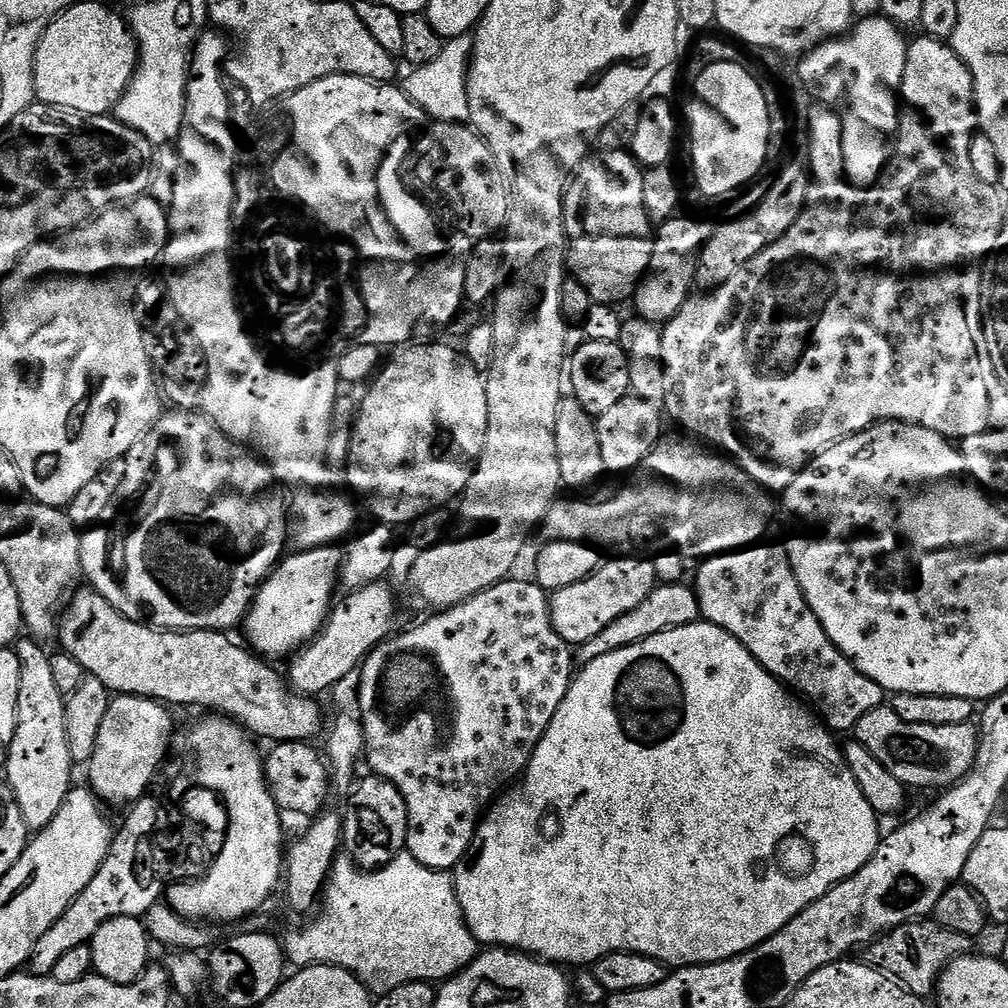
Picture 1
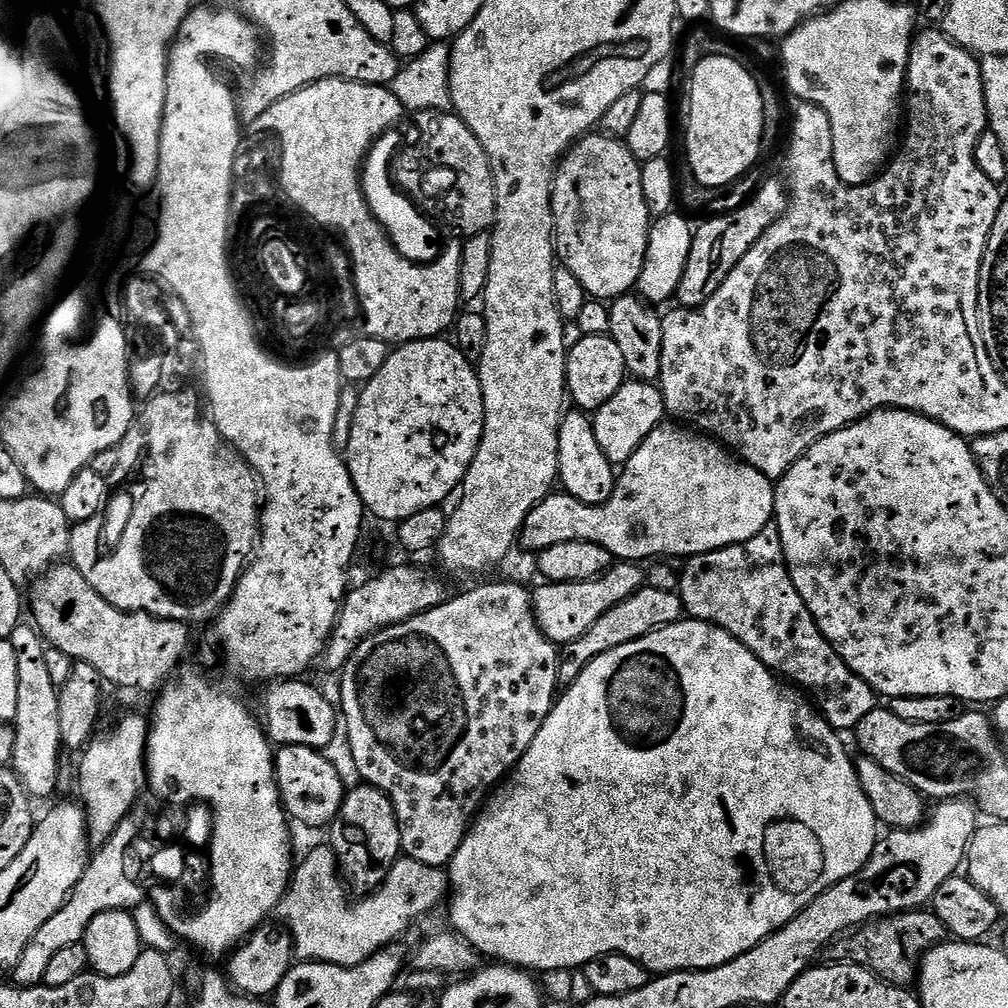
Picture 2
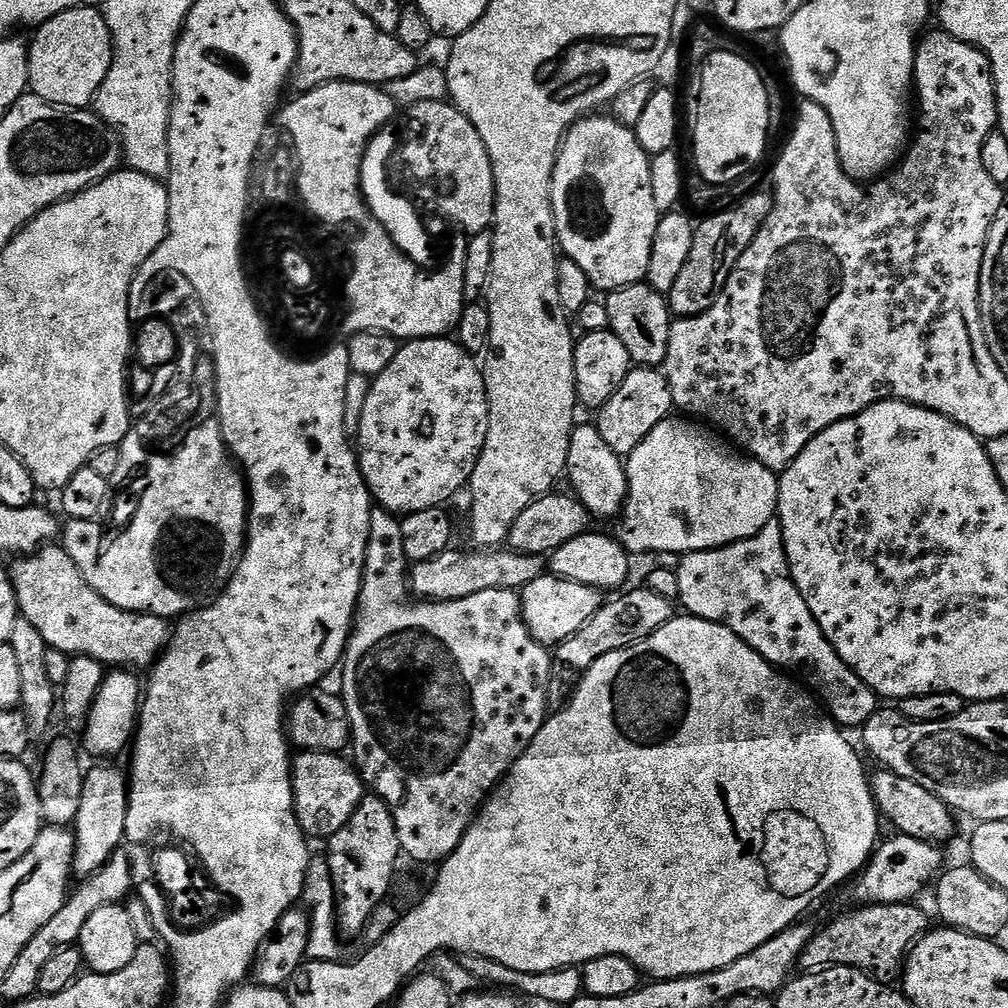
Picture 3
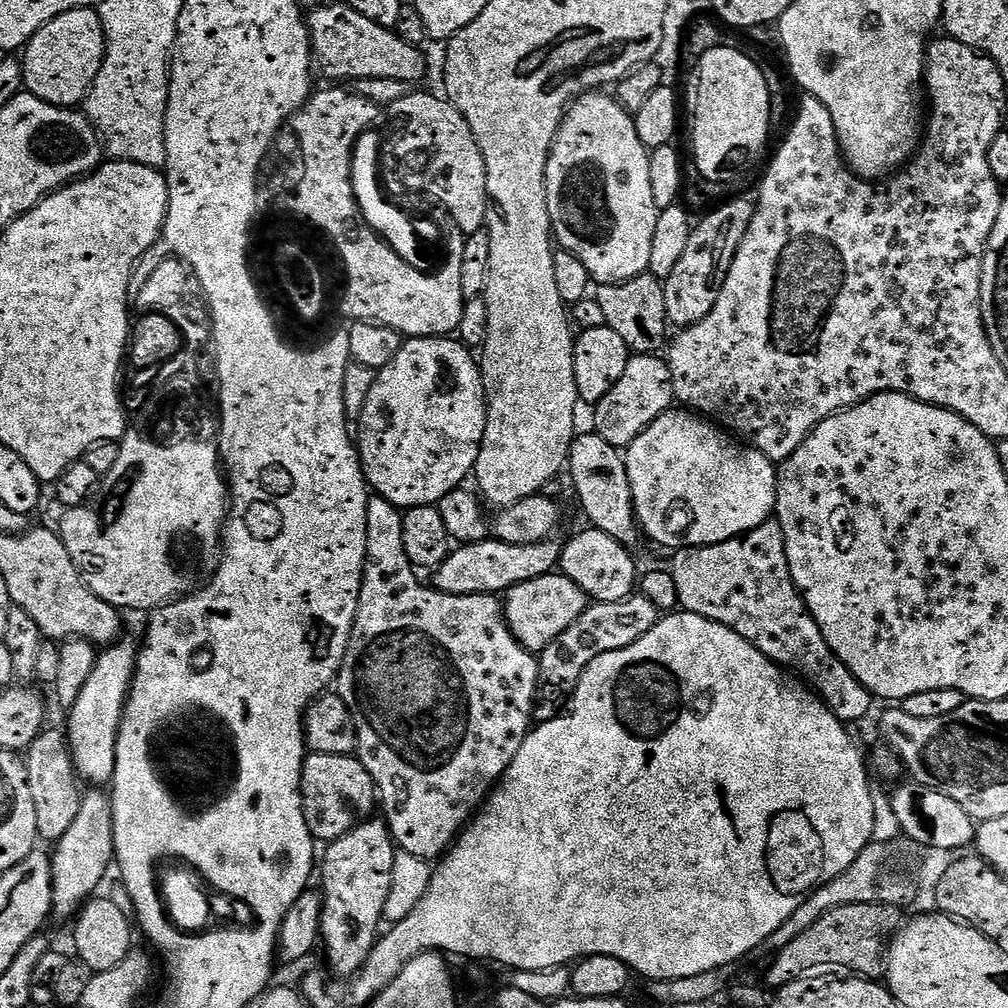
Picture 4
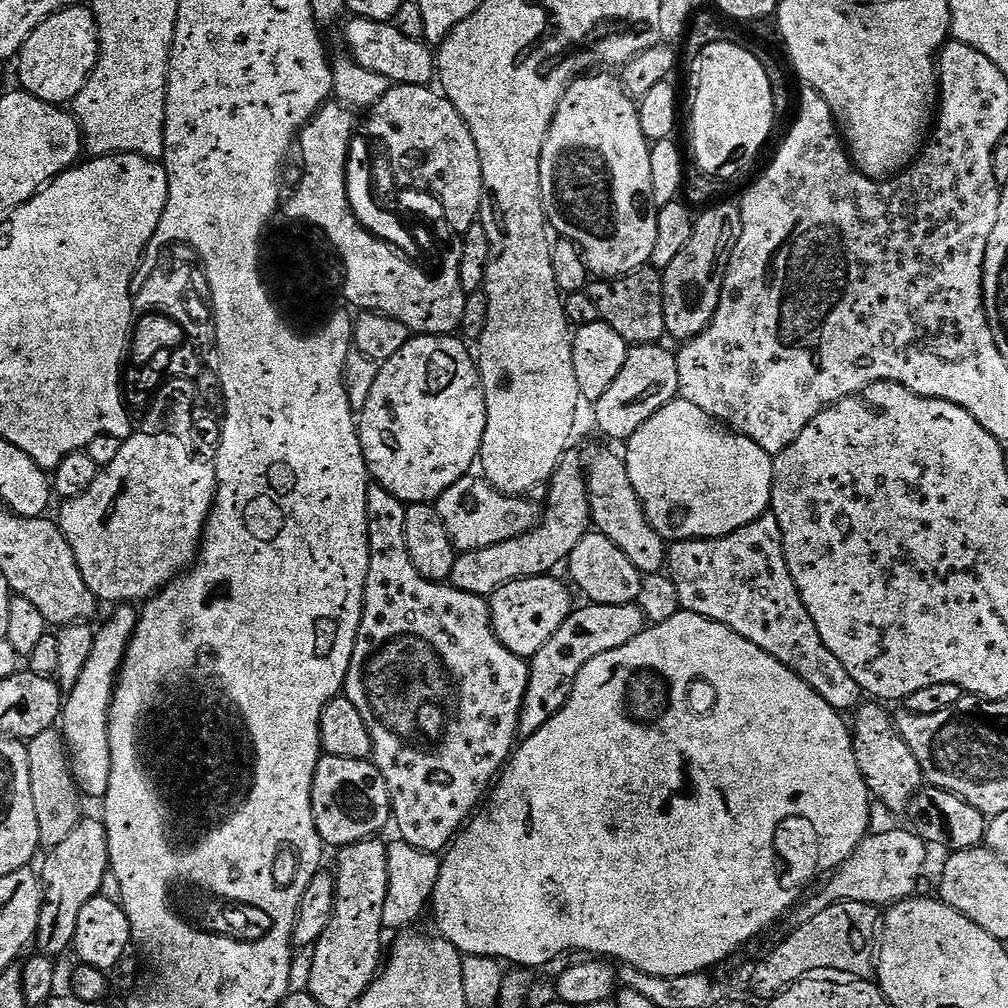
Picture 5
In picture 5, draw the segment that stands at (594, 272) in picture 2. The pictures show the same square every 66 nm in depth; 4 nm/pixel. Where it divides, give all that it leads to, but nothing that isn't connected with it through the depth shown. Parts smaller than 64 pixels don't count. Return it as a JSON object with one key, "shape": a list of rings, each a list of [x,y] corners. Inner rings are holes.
{"shape":[[[589,74],[573,80],[572,85],[566,90],[562,102],[558,102],[554,118],[548,127],[546,138],[542,142],[540,155],[540,181],[542,182],[542,202],[544,214],[548,217],[551,231],[557,237],[574,242],[584,254],[584,264],[589,273],[596,278],[611,278],[625,276],[638,271],[651,261],[654,254],[654,242],[658,242],[658,222],[656,221],[657,209],[652,198],[652,183],[650,182],[650,142],[642,134],[640,125],[640,110],[637,101],[633,100],[624,91],[624,85],[612,74]]]}

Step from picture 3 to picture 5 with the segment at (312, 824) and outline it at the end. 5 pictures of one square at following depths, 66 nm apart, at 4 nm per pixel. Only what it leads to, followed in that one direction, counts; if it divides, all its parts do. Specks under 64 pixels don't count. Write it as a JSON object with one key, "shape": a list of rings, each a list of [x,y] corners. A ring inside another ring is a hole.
{"shape":[[[321,755],[318,766],[312,775],[312,809],[314,810],[314,826],[325,845],[339,850],[355,840],[370,840],[381,835],[384,827],[393,823],[392,799],[386,786],[386,778],[378,770],[371,759],[351,760],[341,756]]]}

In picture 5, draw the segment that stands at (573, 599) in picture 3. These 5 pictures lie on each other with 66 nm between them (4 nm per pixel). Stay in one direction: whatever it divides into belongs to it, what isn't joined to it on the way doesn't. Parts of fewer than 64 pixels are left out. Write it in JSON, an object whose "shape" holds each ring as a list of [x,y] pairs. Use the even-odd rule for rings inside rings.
{"shape":[[[555,575],[522,578],[514,582],[506,582],[490,597],[492,610],[492,629],[496,636],[510,650],[510,654],[530,658],[554,638],[554,633],[562,622],[571,614],[574,607],[574,592],[563,579],[555,580]]]}

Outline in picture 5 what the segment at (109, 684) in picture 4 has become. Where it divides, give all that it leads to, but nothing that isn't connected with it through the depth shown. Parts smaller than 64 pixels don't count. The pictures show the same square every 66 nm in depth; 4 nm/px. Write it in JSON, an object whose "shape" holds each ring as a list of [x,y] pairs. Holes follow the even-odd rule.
{"shape":[[[128,602],[117,605],[108,622],[97,629],[94,648],[74,690],[67,693],[61,707],[60,729],[64,733],[71,762],[71,774],[81,795],[102,800],[110,782],[109,706],[125,650],[139,620],[139,611]]]}

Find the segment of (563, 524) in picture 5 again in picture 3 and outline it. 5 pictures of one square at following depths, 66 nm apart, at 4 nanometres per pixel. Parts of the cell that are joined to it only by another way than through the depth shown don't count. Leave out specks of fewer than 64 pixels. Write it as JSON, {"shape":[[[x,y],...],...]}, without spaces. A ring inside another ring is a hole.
{"shape":[[[449,550],[410,568],[410,592],[424,602],[470,598],[470,594],[482,594],[482,590],[520,590],[545,575],[546,560],[543,556],[523,556],[511,550]]]}

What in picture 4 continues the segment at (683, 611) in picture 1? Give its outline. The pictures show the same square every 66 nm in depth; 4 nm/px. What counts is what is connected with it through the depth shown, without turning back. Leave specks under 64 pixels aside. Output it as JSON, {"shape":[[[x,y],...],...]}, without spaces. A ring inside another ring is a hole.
{"shape":[[[639,594],[627,596],[622,602],[589,603],[587,610],[539,653],[541,685],[549,684],[556,692],[571,693],[594,658],[602,658],[602,654],[607,652],[634,646],[638,638],[650,634],[661,616],[654,602]]]}

